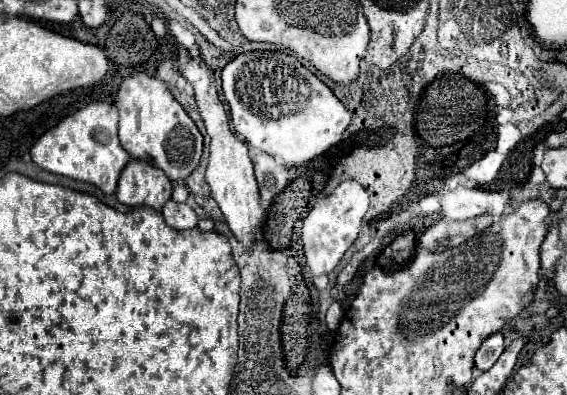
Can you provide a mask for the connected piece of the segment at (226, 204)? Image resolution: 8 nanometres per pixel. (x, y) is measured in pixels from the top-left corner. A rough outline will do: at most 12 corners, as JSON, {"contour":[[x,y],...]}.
{"contour":[[190,57],[210,135],[206,183],[244,247],[260,239],[264,211],[248,145],[232,133],[214,71]]}

